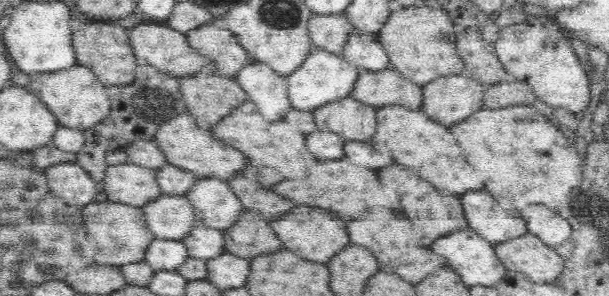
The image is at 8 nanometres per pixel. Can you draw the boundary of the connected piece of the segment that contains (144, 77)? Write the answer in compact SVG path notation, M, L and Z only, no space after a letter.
M139 64L135 79L129 84L106 86L111 102L110 112L85 132L85 145L78 151L77 163L88 172L93 181L103 180L103 173L91 173L91 163L103 163L103 151L121 150L135 140L153 140L158 127L176 115L187 113L180 92L180 80L149 64Z

